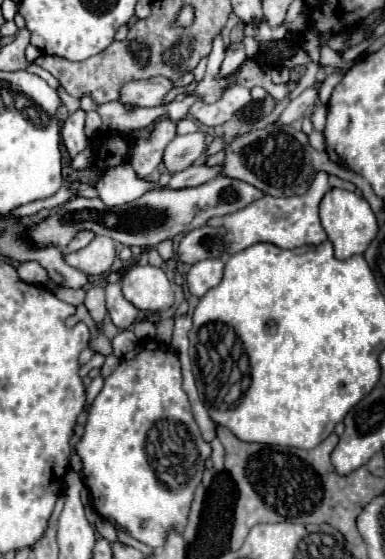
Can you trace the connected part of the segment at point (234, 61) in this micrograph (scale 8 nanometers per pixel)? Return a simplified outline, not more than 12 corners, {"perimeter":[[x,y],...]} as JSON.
{"perimeter":[[231,44],[217,72],[223,78],[241,64],[245,56],[243,44]]}

